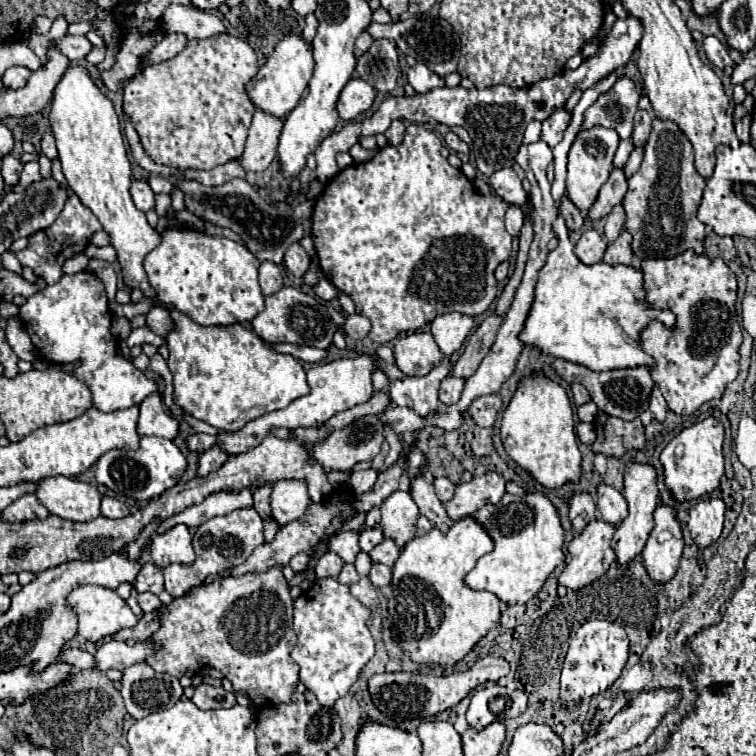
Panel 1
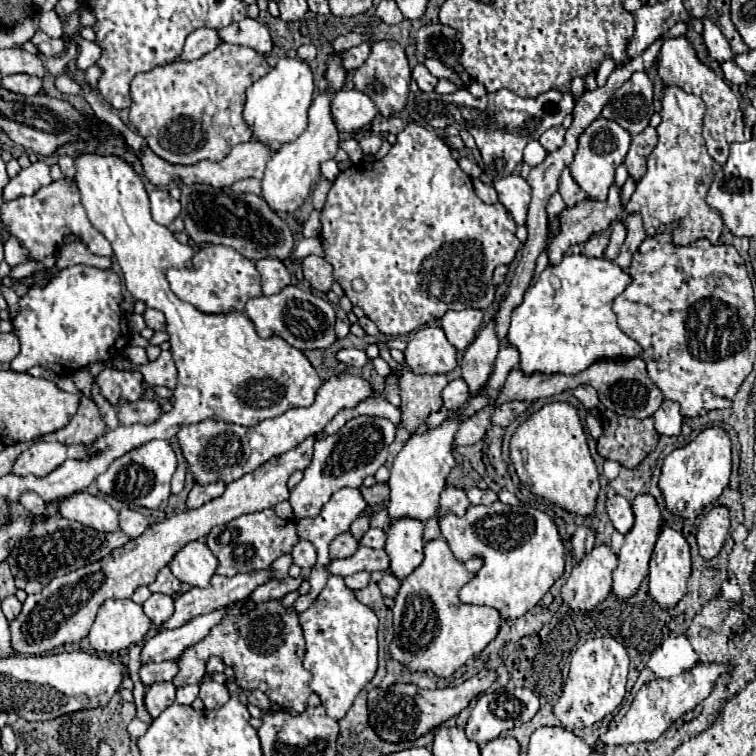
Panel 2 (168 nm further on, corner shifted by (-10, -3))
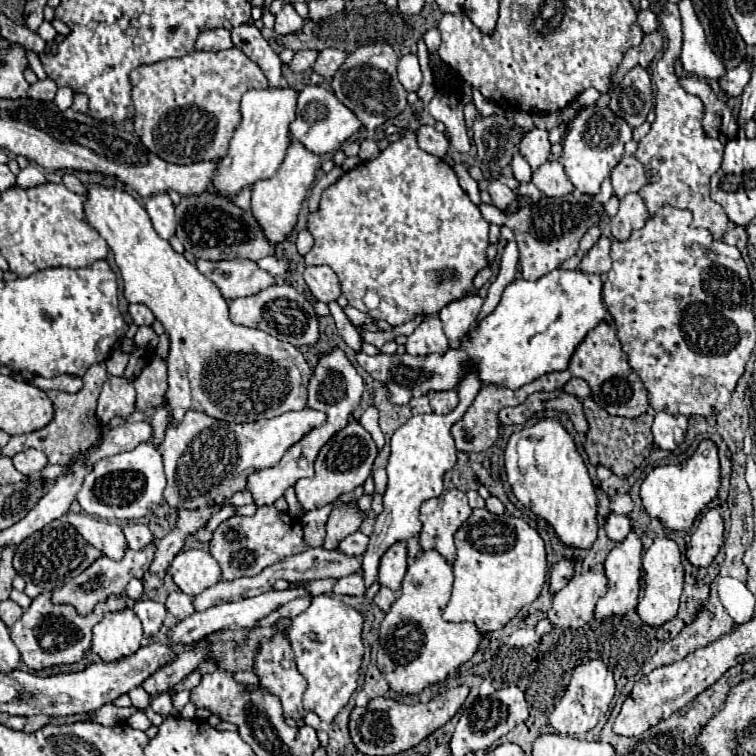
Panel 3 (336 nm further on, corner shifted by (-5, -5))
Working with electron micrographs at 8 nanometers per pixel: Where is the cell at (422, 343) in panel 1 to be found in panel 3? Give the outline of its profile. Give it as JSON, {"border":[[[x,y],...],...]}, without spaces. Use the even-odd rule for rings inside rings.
{"border":[[[427,316],[417,330],[407,338],[407,352],[411,356],[423,356],[423,354],[445,354],[449,346],[449,340],[443,332],[443,324],[439,320],[439,316]]]}

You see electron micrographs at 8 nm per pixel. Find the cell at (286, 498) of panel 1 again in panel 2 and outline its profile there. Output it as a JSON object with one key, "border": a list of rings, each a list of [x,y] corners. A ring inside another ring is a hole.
{"border":[[[358,416],[346,422],[346,426],[324,440],[314,444],[314,456],[304,470],[304,478],[290,490],[290,506],[296,518],[314,518],[330,496],[342,488],[358,488],[366,476],[372,476],[388,456],[388,446],[394,442],[396,426],[386,418]]]}

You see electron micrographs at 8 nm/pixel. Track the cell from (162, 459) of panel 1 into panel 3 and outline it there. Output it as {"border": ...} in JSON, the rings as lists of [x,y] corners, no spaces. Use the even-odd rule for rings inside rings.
{"border":[[[141,442],[137,448],[99,460],[85,476],[75,500],[81,512],[103,520],[137,520],[163,504],[165,472],[163,460],[153,442]]]}

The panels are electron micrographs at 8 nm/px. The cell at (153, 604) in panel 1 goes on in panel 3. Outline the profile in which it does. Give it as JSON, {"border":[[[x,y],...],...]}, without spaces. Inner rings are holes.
{"border":[[[139,600],[133,608],[133,612],[137,614],[137,618],[143,624],[143,632],[145,636],[155,636],[163,624],[163,618],[167,616],[165,606],[155,602],[155,600]]]}

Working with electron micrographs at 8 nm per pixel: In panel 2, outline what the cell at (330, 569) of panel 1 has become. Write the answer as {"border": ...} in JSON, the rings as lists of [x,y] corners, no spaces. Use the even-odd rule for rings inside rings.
{"border":[[[350,532],[338,534],[330,544],[330,560],[352,558],[356,554],[356,548],[358,548],[358,542]]]}

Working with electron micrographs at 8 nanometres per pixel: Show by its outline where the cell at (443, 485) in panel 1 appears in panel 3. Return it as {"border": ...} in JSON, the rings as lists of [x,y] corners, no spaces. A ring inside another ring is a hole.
{"border":[[[453,488],[437,498],[421,504],[419,520],[423,530],[419,534],[419,544],[423,550],[437,550],[449,564],[455,562],[453,536],[461,524],[471,516],[471,506],[467,504],[465,492]]]}

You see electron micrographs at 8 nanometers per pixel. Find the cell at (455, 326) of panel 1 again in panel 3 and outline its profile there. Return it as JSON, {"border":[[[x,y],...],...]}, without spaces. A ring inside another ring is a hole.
{"border":[[[473,292],[441,308],[439,318],[443,322],[443,330],[449,342],[459,342],[459,338],[463,338],[467,330],[471,330],[471,326],[475,324],[481,312],[481,306],[483,306],[483,298],[477,296],[477,292]]]}

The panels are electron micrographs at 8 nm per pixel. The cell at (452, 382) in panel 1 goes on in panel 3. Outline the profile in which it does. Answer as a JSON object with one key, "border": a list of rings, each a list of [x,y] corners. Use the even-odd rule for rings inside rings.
{"border":[[[455,390],[429,394],[429,400],[431,400],[431,408],[433,408],[435,414],[447,414],[447,412],[451,412],[451,410],[457,406],[457,402],[459,402]]]}

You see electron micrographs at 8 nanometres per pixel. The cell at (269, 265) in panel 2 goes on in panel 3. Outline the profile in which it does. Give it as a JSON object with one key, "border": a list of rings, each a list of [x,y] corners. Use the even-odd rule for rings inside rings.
{"border":[[[241,258],[229,262],[197,260],[197,268],[221,290],[225,300],[251,296],[275,284],[275,278],[265,270],[257,268],[253,260],[241,260]]]}

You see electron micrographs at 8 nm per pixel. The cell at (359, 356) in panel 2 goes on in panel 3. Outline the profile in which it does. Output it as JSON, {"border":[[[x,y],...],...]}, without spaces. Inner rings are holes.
{"border":[[[561,268],[535,282],[517,278],[505,286],[497,308],[471,328],[457,348],[449,348],[445,354],[427,356],[411,356],[407,352],[379,352],[375,356],[367,356],[359,352],[357,362],[373,380],[387,388],[389,402],[393,406],[405,406],[411,398],[419,398],[429,392],[457,390],[467,372],[477,372],[483,384],[517,390],[545,372],[565,370],[575,346],[579,346],[587,332],[591,332],[599,322],[611,318],[603,306],[601,286],[603,282],[597,274]]]}

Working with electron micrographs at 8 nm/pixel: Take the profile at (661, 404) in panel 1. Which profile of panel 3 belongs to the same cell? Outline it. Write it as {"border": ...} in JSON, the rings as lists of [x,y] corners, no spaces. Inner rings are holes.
{"border":[[[657,412],[655,422],[653,422],[653,442],[661,450],[673,452],[687,434],[689,426],[689,416],[671,416],[667,412]]]}

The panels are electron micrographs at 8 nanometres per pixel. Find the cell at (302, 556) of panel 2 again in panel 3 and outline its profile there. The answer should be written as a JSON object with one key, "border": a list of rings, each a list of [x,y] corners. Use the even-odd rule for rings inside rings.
{"border":[[[327,504],[327,506],[321,506],[317,510],[307,512],[301,518],[301,524],[303,524],[305,538],[307,538],[307,544],[309,546],[313,546],[313,548],[323,546],[323,540],[325,540],[325,524],[327,524],[327,518],[329,518],[329,512],[331,510],[333,510],[333,504]]]}

